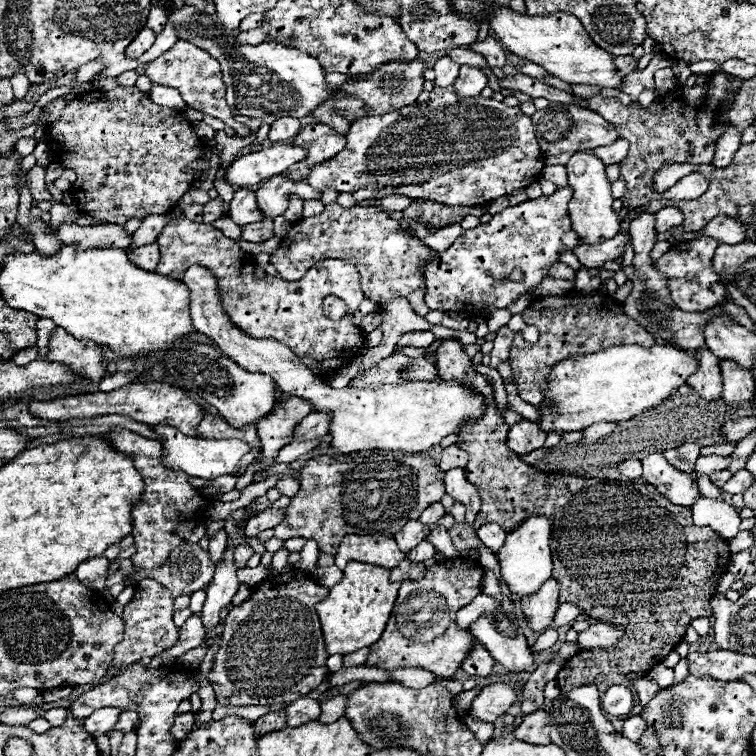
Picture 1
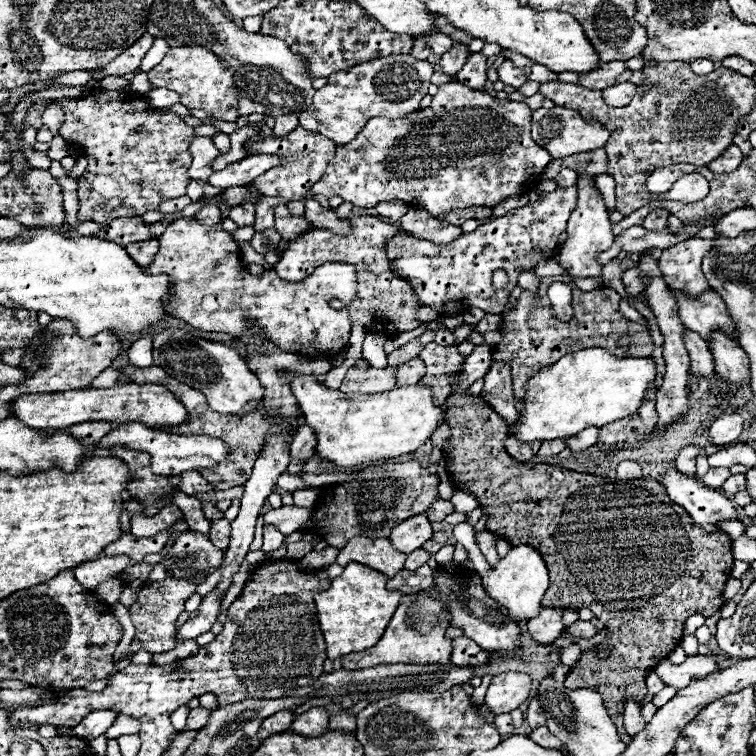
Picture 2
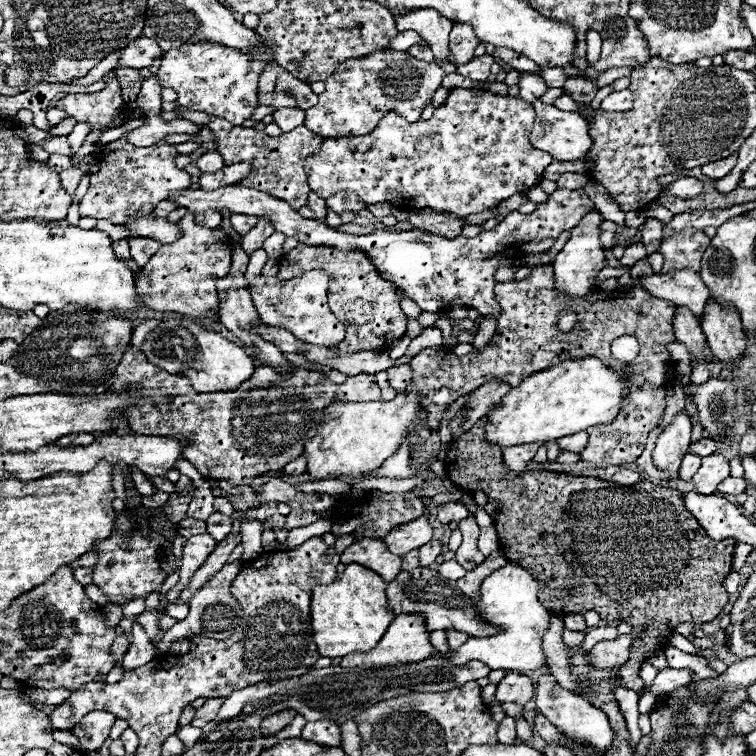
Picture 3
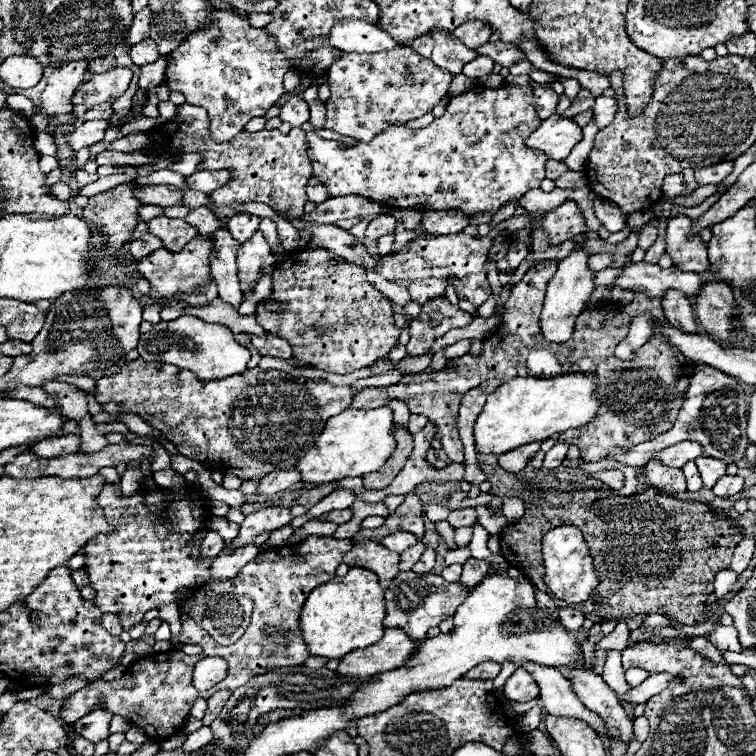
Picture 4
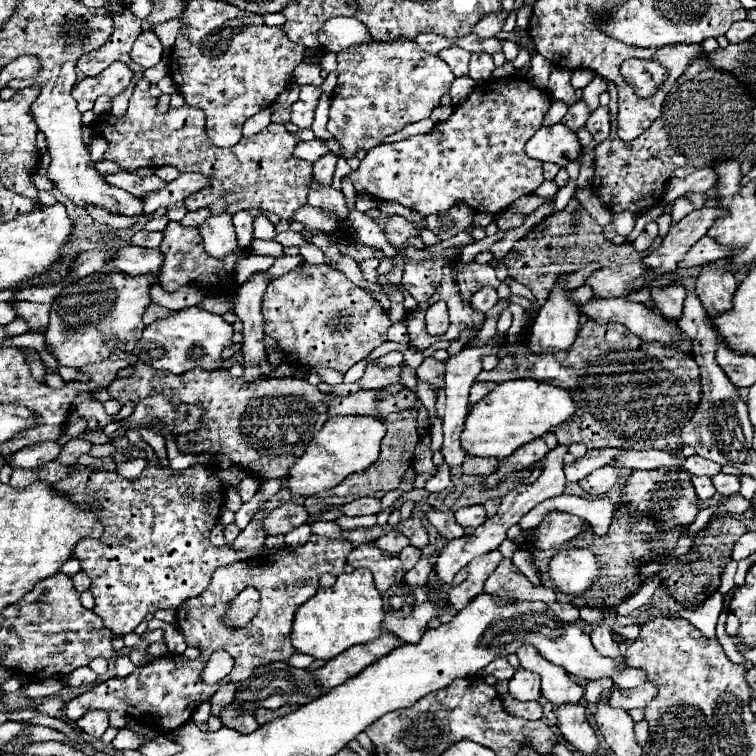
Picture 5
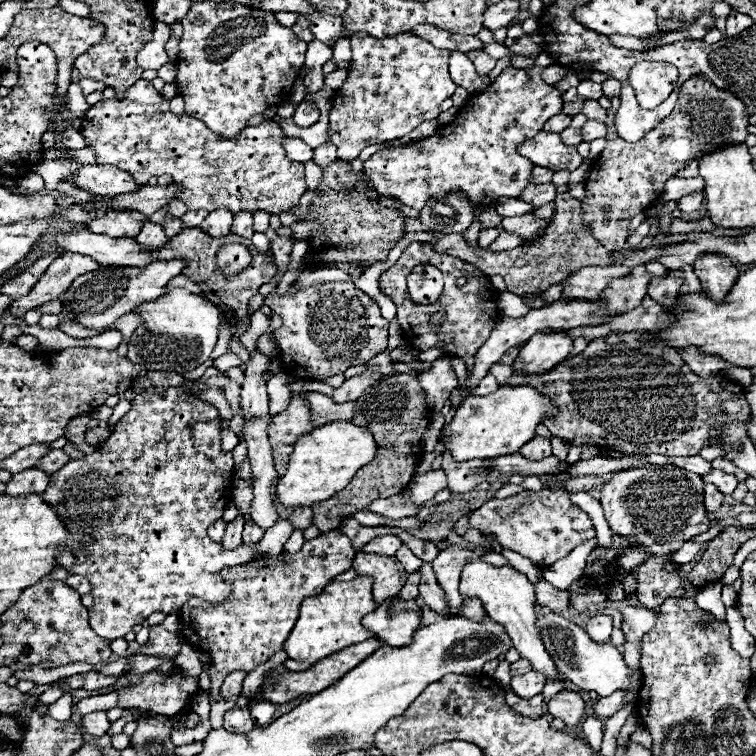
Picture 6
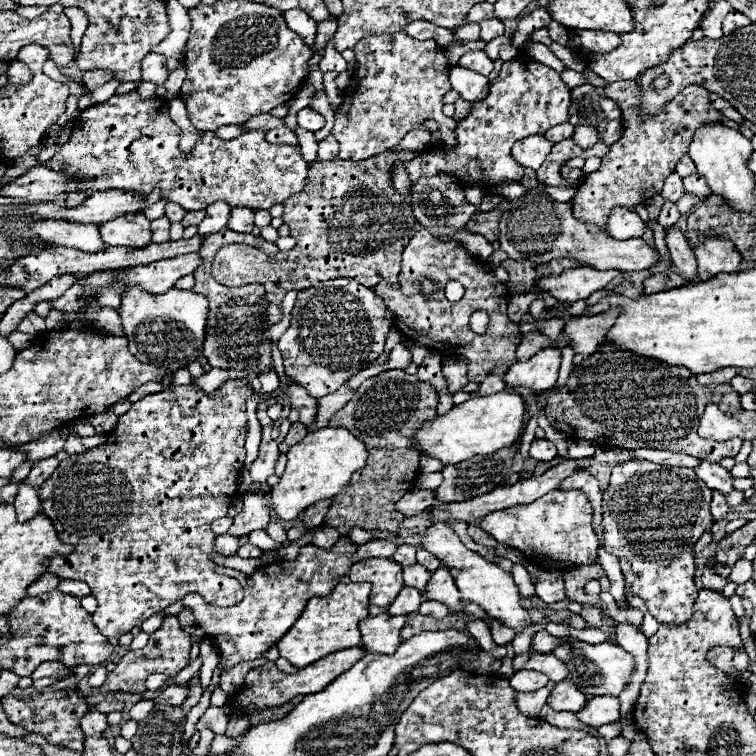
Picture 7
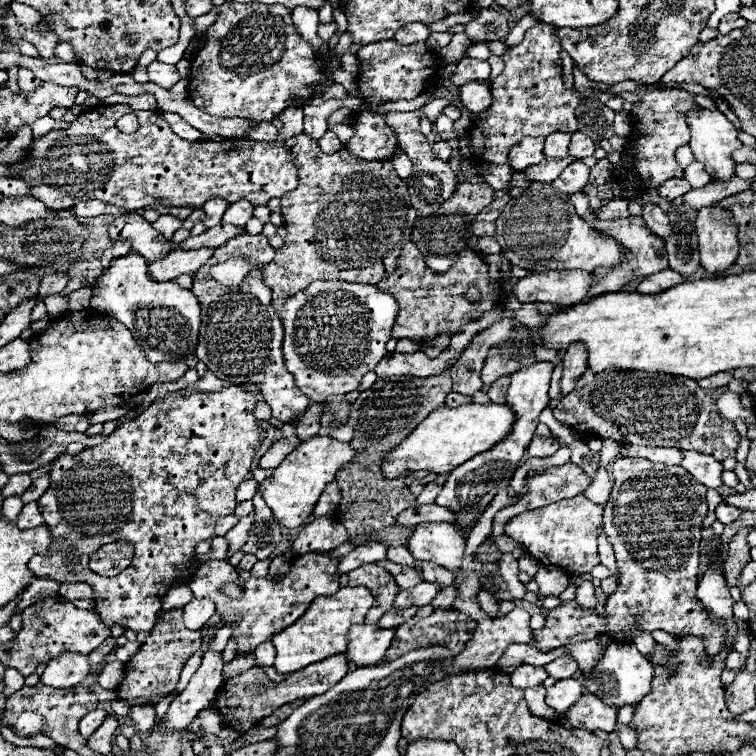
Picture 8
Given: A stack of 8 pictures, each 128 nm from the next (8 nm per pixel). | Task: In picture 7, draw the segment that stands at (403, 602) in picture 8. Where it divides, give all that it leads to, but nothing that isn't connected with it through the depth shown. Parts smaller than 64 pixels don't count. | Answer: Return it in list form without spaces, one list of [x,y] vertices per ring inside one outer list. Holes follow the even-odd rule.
[[[440,566],[440,570],[432,574],[428,586],[422,590],[422,598],[448,604],[452,610],[460,610],[464,606],[460,602],[460,592],[456,590],[456,584],[452,582],[452,576],[448,574],[446,566]]]

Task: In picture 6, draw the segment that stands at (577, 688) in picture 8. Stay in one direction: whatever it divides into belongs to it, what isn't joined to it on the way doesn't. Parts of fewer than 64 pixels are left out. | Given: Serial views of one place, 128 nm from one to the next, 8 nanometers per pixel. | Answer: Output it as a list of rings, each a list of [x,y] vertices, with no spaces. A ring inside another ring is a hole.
[[[562,690],[558,692],[550,702],[548,702],[548,710],[554,718],[564,718],[566,726],[576,726],[580,722],[580,718],[584,716],[584,700],[578,692],[574,690]]]

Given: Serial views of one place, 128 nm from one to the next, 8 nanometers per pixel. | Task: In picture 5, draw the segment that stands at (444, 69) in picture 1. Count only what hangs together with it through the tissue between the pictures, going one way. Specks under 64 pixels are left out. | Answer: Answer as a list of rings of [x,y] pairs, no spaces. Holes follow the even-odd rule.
[[[508,10],[492,12],[492,14],[484,16],[484,18],[478,22],[478,26],[474,26],[472,32],[474,32],[476,36],[480,36],[480,38],[494,38],[494,36],[502,30],[506,18],[508,18]]]

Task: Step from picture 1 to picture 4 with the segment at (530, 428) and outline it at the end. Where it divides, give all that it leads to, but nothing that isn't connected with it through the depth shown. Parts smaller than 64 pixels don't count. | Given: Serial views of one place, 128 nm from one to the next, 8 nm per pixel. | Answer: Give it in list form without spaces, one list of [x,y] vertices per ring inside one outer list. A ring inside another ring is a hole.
[[[532,442],[528,446],[520,446],[516,450],[510,450],[508,454],[500,454],[498,460],[500,460],[500,468],[504,468],[506,472],[520,472],[528,466],[530,458],[540,450],[540,442]]]

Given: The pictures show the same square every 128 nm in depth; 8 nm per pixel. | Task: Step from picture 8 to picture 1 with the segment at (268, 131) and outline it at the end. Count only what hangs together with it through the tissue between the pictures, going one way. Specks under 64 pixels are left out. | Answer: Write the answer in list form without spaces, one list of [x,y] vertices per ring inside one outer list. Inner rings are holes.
[[[454,86],[434,88],[428,102],[416,102],[404,110],[394,110],[384,116],[366,116],[354,120],[346,136],[346,146],[336,158],[314,166],[308,184],[318,190],[332,186],[336,192],[348,192],[356,200],[380,200],[392,194],[408,198],[432,200],[448,206],[482,206],[500,196],[510,196],[516,190],[528,188],[540,178],[544,156],[532,134],[532,120],[518,108],[504,102],[476,96],[462,98]]]

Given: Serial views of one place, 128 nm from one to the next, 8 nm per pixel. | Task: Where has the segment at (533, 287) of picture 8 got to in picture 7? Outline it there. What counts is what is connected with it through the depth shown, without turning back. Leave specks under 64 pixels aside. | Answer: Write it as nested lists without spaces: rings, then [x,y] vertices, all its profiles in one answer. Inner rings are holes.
[[[572,268],[564,270],[564,274],[552,274],[548,278],[540,278],[536,288],[548,292],[558,302],[578,302],[586,300],[592,292],[602,290],[612,278],[616,278],[616,270],[594,270],[594,268]]]

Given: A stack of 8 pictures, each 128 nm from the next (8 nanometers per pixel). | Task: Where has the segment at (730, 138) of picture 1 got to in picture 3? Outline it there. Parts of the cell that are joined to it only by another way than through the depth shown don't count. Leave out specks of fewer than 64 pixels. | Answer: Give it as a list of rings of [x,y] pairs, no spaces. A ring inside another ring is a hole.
[[[732,154],[732,158],[724,158],[720,162],[710,162],[706,166],[702,166],[702,174],[708,176],[710,180],[718,180],[724,178],[726,174],[730,174],[730,170],[736,166],[736,154]]]

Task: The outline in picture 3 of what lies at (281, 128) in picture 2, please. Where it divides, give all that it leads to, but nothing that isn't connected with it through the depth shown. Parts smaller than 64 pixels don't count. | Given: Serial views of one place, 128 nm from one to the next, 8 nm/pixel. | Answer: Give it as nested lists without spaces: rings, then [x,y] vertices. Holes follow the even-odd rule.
[[[278,108],[272,116],[274,116],[274,122],[282,128],[282,132],[288,132],[288,130],[294,130],[296,126],[304,124],[306,112],[298,110],[298,108]]]

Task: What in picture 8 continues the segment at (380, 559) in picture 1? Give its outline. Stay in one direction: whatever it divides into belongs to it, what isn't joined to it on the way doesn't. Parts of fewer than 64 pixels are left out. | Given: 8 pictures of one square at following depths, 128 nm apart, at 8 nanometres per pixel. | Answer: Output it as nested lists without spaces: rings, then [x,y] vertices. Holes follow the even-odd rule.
[[[368,564],[368,566],[360,566],[358,570],[352,570],[348,574],[348,584],[366,586],[368,590],[372,590],[374,606],[366,614],[366,624],[376,624],[392,608],[392,602],[398,594],[398,586],[392,574],[388,574],[384,568],[376,564]]]

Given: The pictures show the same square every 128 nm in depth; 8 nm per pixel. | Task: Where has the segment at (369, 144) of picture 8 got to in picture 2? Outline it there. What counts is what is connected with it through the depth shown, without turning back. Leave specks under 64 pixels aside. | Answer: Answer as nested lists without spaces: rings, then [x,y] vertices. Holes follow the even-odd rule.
[[[390,54],[372,62],[356,64],[348,70],[338,70],[328,78],[324,88],[316,90],[312,106],[300,114],[300,126],[310,132],[320,132],[336,144],[350,142],[364,128],[368,118],[404,118],[420,110],[432,74],[434,64],[416,62],[410,54]]]

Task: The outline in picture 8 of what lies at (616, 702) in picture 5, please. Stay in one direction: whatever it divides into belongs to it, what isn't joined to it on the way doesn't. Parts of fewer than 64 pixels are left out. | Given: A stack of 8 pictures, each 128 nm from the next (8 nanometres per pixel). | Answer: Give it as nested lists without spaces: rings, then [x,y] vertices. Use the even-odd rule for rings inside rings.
[[[584,694],[572,708],[564,712],[564,718],[572,724],[572,728],[586,728],[590,732],[614,732],[618,728],[616,714],[616,708],[602,704],[594,694]],[[622,726],[622,728],[618,728],[620,732],[620,740],[623,747],[626,750],[632,750],[632,748],[636,748],[636,732],[632,730],[632,728],[628,728],[628,726]]]

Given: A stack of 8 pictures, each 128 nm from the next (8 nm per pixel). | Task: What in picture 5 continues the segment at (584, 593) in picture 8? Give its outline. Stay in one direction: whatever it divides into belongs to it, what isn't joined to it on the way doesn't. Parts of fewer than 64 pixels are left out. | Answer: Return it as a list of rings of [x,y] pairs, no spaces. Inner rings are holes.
[[[596,624],[590,628],[590,638],[592,638],[592,644],[596,646],[596,650],[604,656],[610,656],[614,660],[618,660],[620,664],[624,664],[622,656],[618,656],[618,644],[612,640],[612,630],[608,624]]]

